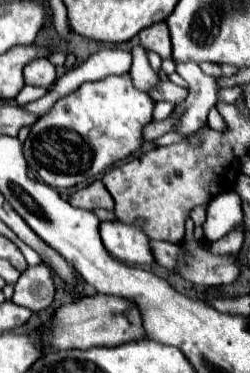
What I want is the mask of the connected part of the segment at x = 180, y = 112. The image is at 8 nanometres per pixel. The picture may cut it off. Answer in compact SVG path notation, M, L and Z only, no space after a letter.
M176 61L176 73L188 81L190 95L172 111L178 119L174 131L178 135L190 135L206 123L210 107L216 105L216 93L220 87L216 85L214 77L204 75L196 63Z

